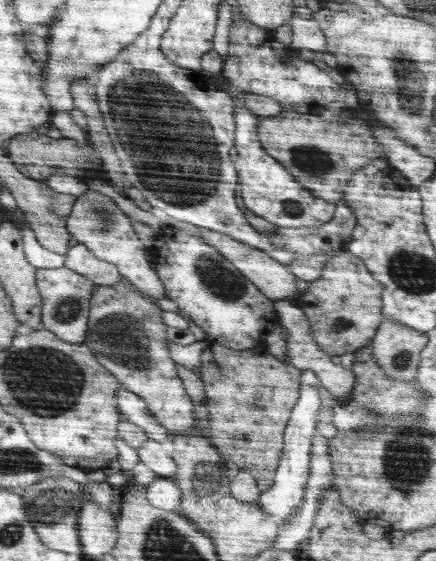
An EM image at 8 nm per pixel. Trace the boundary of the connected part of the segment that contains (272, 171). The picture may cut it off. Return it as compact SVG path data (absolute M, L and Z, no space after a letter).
M232 102L235 106L236 148L235 161L240 173L243 205L251 213L266 219L276 226L299 229L321 227L335 217L336 202L318 198L309 188L288 173L287 167L276 161L260 141L260 118L247 110L243 102Z

